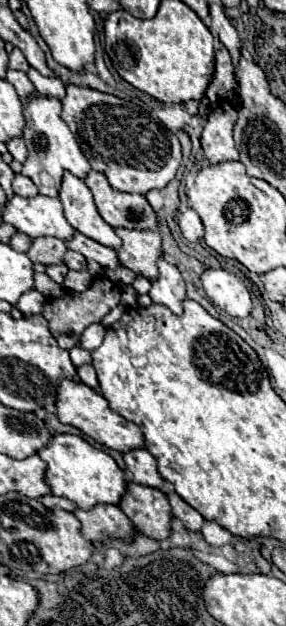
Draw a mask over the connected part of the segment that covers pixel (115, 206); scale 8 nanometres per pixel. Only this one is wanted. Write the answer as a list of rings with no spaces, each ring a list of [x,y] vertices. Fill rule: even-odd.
[[[89,172],[85,178],[101,218],[113,228],[157,230],[157,214],[141,194],[113,190],[101,172]]]

